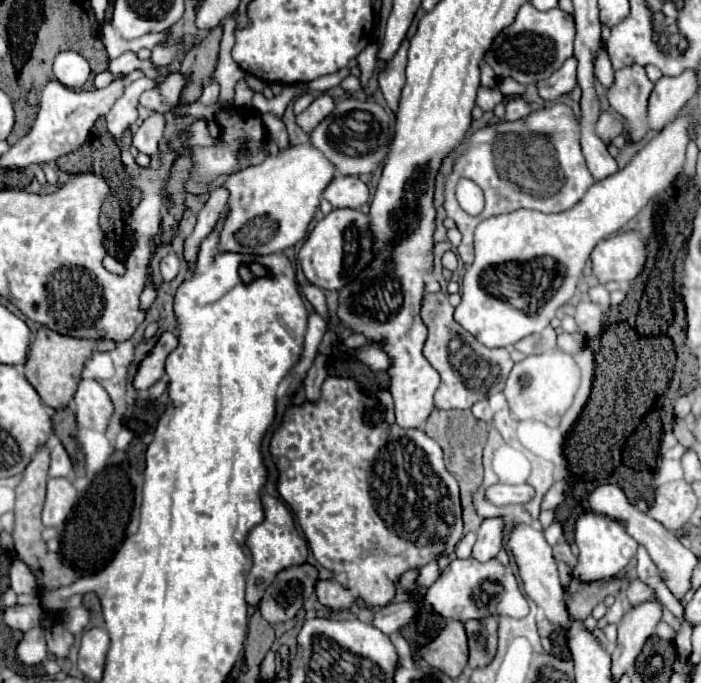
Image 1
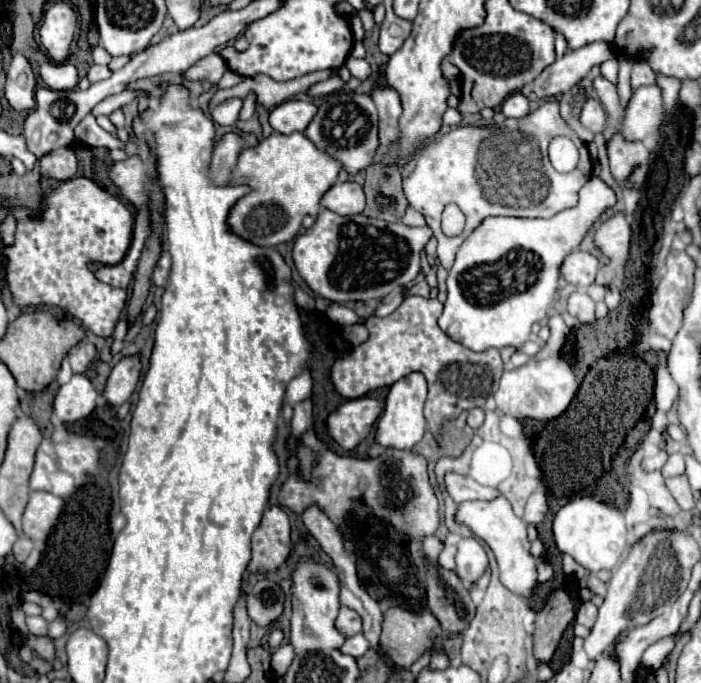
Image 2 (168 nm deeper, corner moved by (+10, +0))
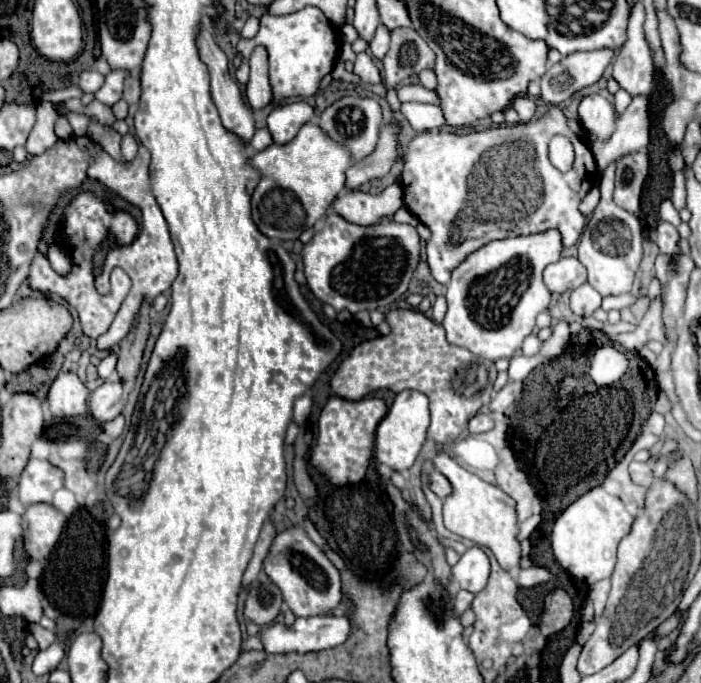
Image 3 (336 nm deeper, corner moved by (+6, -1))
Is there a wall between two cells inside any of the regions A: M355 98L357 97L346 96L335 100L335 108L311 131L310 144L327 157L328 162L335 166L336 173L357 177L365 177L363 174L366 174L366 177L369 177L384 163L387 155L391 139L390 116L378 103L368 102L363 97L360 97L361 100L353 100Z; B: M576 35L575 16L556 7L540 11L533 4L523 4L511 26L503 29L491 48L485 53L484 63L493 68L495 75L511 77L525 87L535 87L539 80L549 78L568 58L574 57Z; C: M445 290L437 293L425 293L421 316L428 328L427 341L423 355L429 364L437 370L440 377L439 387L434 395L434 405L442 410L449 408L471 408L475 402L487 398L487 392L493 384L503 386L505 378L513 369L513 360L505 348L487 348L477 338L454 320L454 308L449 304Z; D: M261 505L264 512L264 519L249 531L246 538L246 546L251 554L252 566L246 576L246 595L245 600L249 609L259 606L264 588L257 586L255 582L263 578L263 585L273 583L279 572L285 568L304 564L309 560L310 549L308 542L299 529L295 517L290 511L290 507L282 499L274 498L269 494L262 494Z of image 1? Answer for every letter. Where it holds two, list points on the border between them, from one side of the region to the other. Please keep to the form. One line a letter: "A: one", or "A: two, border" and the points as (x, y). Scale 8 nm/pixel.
A: one
B: one
C: one
D: one

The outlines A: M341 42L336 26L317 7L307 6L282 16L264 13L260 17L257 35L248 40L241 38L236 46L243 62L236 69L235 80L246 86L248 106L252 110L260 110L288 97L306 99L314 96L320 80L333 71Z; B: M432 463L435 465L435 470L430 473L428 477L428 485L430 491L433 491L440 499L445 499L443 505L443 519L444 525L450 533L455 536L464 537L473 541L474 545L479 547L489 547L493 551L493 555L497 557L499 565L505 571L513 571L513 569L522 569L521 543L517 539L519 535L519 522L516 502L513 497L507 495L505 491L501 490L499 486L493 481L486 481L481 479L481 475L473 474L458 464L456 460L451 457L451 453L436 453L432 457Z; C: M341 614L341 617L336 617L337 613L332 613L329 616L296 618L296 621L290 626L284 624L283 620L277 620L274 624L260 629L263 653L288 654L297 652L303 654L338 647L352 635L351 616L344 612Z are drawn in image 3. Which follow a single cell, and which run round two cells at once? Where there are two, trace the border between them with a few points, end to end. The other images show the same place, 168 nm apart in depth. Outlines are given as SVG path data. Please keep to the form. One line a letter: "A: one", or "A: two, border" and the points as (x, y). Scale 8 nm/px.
A: two, border (246, 85), (248, 58), (261, 45), (266, 51), (268, 79), (275, 101)
B: two, border (437, 471), (448, 480), (452, 487), (452, 490), (444, 498)
C: one

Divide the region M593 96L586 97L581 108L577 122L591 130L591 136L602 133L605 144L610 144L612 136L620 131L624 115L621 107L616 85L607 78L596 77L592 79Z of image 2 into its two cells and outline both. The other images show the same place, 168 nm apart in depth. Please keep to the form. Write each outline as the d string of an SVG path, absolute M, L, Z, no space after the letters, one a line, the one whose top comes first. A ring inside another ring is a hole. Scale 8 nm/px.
M603 75L592 79L592 87L594 96L601 101L606 114L608 114L608 121L602 133L605 136L605 144L608 145L612 141L612 136L620 131L624 107L621 107L616 85L604 78Z
M593 95L585 98L581 113L576 120L577 122L581 121L587 130L591 130L591 136L595 136L603 133L608 121L608 114L606 114L601 101Z

